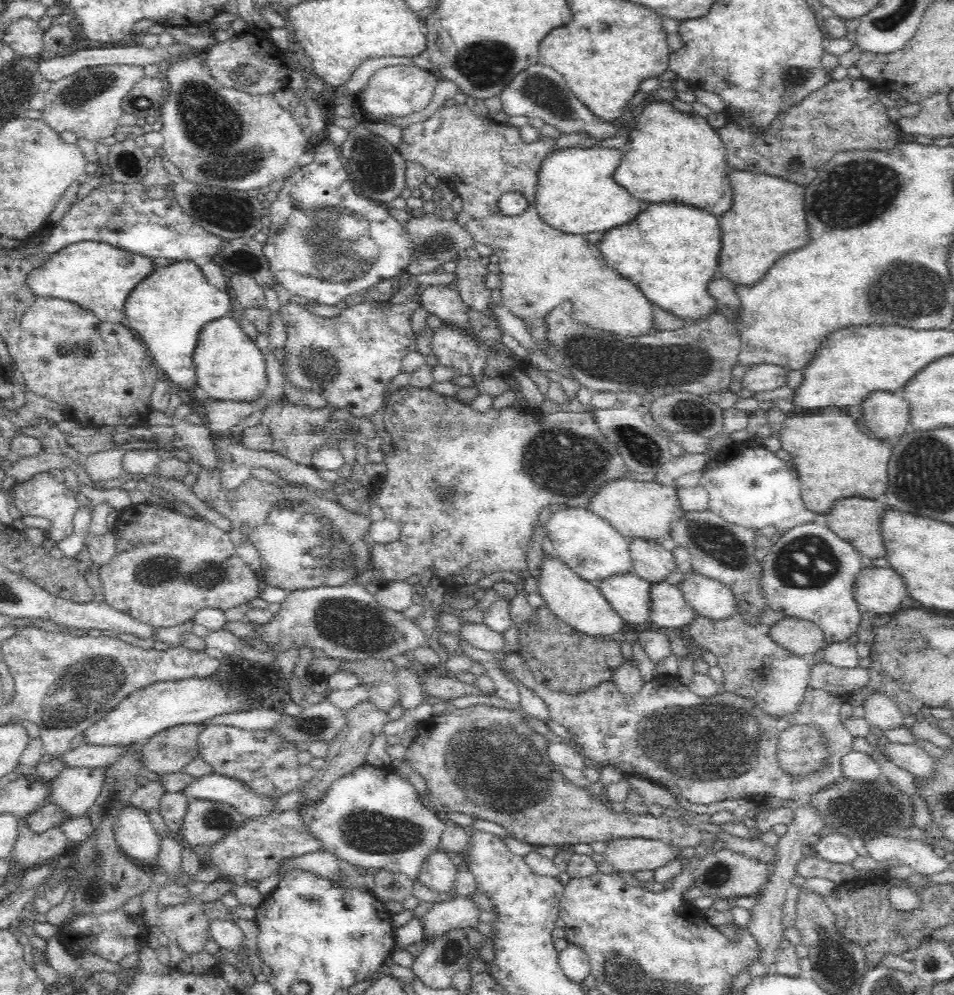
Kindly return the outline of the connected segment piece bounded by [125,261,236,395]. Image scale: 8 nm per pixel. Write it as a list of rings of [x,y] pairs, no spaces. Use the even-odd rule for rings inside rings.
[[[178,261],[157,268],[156,273],[132,290],[125,304],[125,323],[145,345],[161,375],[185,395],[199,389],[194,353],[200,332],[206,324],[229,315],[235,305],[232,295],[210,285],[193,261]]]

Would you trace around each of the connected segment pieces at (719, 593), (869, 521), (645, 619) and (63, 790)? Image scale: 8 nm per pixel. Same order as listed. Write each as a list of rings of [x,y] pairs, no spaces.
[[[689,572],[678,587],[700,617],[716,621],[740,615],[737,598],[721,582]]]
[[[850,497],[836,500],[832,508],[821,520],[832,529],[842,540],[847,540],[854,548],[868,558],[882,558],[886,556],[886,545],[882,538],[882,518],[888,508],[885,499],[866,499],[864,497]]]
[[[634,572],[622,574],[622,576],[612,576],[604,582],[596,581],[594,584],[624,619],[624,622],[633,625],[638,630],[644,630],[650,626],[652,583],[642,580]]]
[[[65,767],[50,782],[50,797],[67,816],[86,815],[102,788],[103,774],[99,768]]]

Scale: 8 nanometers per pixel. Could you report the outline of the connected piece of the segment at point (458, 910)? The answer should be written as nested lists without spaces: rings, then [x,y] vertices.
[[[458,894],[446,901],[434,903],[434,906],[419,918],[423,930],[421,942],[442,938],[442,935],[450,930],[460,930],[467,926],[476,928],[479,911],[473,899]]]

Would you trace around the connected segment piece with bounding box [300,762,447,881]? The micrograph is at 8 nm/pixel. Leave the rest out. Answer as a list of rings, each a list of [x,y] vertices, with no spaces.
[[[366,762],[336,780],[324,800],[300,813],[301,820],[336,857],[358,867],[386,867],[415,881],[425,856],[439,849],[447,821],[432,813],[419,795],[390,766],[373,767]]]

